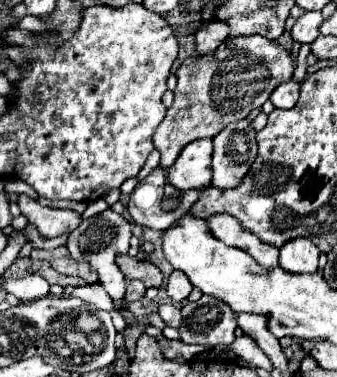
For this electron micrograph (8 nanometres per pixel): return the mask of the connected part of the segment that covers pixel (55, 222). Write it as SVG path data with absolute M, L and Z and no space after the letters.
M19 196L17 200L21 214L37 226L41 238L51 240L63 234L73 232L81 222L81 214L77 214L75 210L59 210L59 208L47 208L41 206L37 200L29 198L29 196Z

